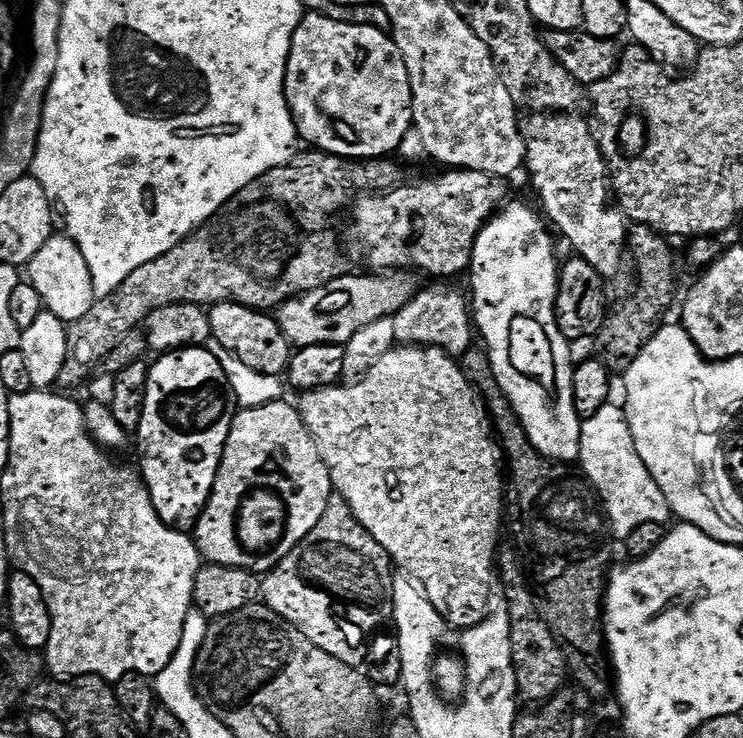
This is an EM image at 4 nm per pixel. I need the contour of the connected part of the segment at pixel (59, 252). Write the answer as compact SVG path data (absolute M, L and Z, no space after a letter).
M53 234L46 246L42 246L38 254L34 254L34 258L26 266L26 280L34 286L34 290L38 290L38 294L42 294L46 311L57 316L66 326L73 324L78 318L86 318L98 299L90 266L86 266L82 250L78 250L78 246L67 234Z

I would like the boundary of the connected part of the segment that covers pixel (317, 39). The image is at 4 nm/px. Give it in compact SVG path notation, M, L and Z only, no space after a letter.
M308 12L301 20L298 30L294 30L294 38L290 46L290 58L286 66L286 78L284 79L284 93L286 102L292 111L292 117L296 123L296 131L299 139L304 140L305 145L321 152L327 152L329 156L339 156L349 162L372 162L377 158L388 158L397 151L403 142L407 131L414 127L412 122L412 87L410 86L410 74L406 70L406 62L398 50L395 40L385 29L374 26L358 26L350 22L338 22L329 16L323 16L319 12Z

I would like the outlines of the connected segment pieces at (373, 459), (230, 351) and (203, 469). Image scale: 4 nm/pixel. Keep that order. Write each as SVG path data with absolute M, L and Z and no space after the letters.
M395 346L379 358L368 372L355 381L353 388L333 386L319 388L313 392L305 392L299 397L298 407L304 425L316 440L318 450L330 470L330 478L335 495L348 503L354 518L367 532L374 533L376 541L388 551L392 563L403 570L422 589L425 598L438 610L445 625L456 627L456 630L473 628L483 622L489 615L488 603L492 600L492 583L498 580L498 551L496 552L496 536L488 532L488 520L480 516L476 508L500 508L504 504L504 488L506 492L506 464L502 459L502 449L494 439L494 429L479 392L466 378L459 363L441 348L423 346Z
M213 304L208 317L212 327L212 340L220 343L227 355L264 376L283 377L287 373L294 348L282 334L280 323L267 311L247 308L241 304Z
M207 347L182 348L178 352L165 352L160 360L148 369L146 402L142 422L138 429L140 436L140 465L144 485L152 499L158 518L171 528L191 533L200 521L204 508L212 496L214 482L222 462L226 442L230 438L232 423L238 411L235 390L223 369L219 355L207 352Z

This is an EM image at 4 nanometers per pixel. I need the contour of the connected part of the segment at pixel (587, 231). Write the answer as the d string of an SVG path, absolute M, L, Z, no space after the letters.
M532 114L527 117L529 120L523 121L524 145L528 151L526 173L544 203L542 212L551 227L564 235L575 255L590 262L605 282L612 282L624 272L630 224L610 199L608 163L600 152L593 125L578 117L576 114Z

